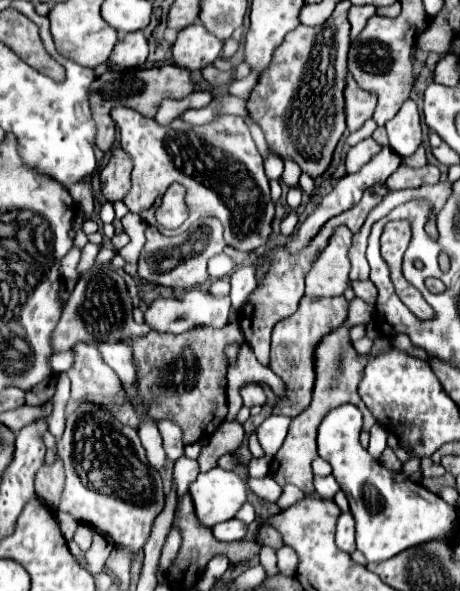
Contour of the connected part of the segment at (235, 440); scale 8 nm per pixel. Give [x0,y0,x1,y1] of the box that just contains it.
[198,422,244,468]

